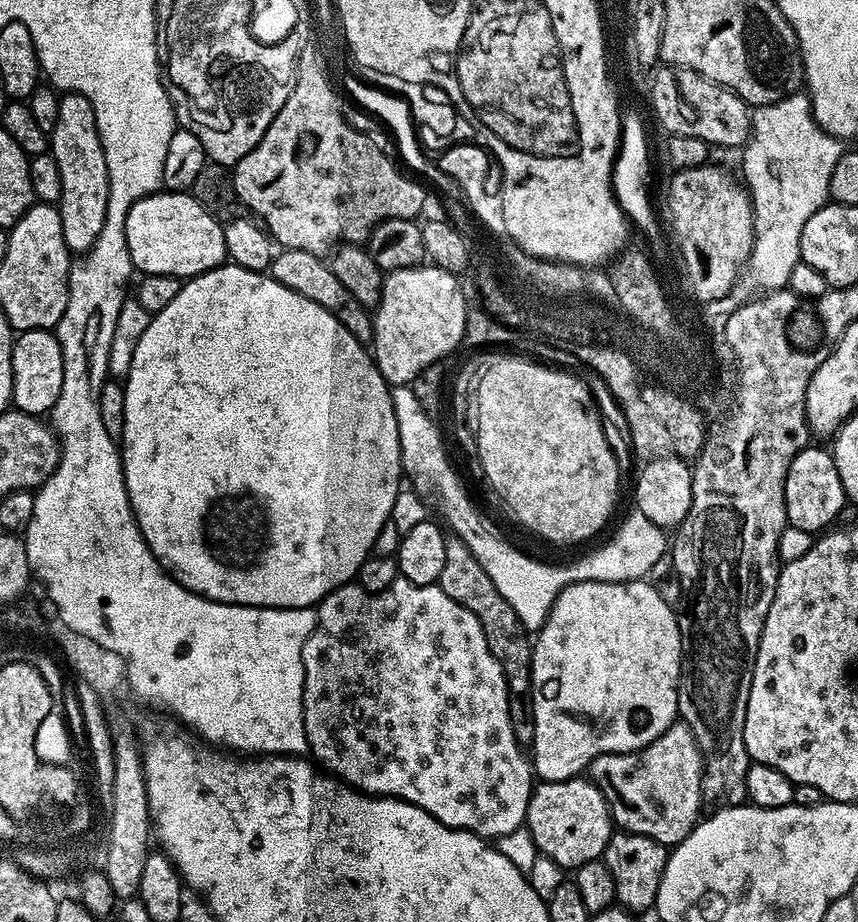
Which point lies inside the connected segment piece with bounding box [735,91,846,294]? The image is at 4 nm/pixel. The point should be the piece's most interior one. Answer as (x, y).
(788, 159)

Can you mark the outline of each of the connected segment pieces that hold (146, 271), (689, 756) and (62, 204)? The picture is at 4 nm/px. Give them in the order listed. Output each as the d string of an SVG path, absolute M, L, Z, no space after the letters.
M153 192L145 200L140 200L126 214L126 246L130 250L133 269L144 276L166 274L191 278L209 272L225 263L228 251L224 241L224 230L221 221L216 220L205 210L195 195L188 192Z
M673 722L654 742L637 752L602 754L586 769L587 779L598 786L619 831L646 834L646 838L669 846L684 841L701 819L703 773L700 751L683 722Z
M76 92L60 96L58 122L50 134L50 154L54 162L58 162L58 174L62 174L62 194L58 205L62 238L66 238L69 253L86 253L98 242L106 222L108 167L98 134L98 122L94 118L94 106Z

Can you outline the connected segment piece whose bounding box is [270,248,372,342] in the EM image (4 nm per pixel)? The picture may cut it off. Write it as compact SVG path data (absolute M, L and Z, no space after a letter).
M284 248L277 251L272 259L270 274L275 280L282 282L282 286L302 294L302 298L310 298L310 302L318 302L322 310L330 310L330 314L334 314L334 318L338 318L338 322L346 326L346 330L350 330L354 338L358 338L361 342L371 341L372 316L369 309L364 308L358 302L358 298L354 298L354 294L350 294L350 290L342 286L342 282L338 282L331 263L324 256L315 256L306 250Z

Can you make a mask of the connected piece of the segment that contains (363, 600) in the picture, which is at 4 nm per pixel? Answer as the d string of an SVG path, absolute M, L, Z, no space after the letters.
M397 578L390 590L370 594L359 583L349 582L334 589L316 608L316 625L306 638L302 650L304 663L304 725L308 739L308 752L323 771L341 779L359 792L370 796L394 796L405 800L451 828L461 828L476 836L497 838L518 830L526 821L526 810L534 787L534 769L529 753L516 740L516 731L510 718L508 683L502 674L498 658L490 654L482 626L466 606L454 602L450 594L440 589L439 583L418 586L414 582Z

